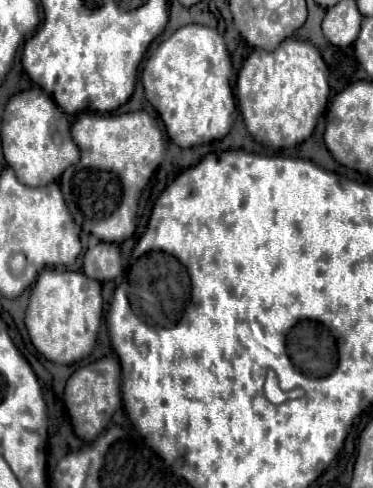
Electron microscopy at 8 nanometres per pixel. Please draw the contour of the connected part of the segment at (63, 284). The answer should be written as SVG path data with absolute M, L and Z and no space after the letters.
M45 269L29 297L25 327L35 349L53 363L71 365L91 353L103 315L101 283L85 277L81 271Z

